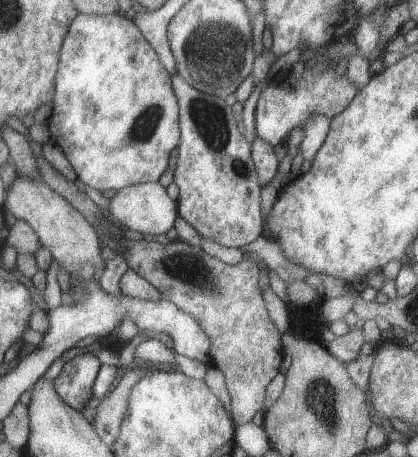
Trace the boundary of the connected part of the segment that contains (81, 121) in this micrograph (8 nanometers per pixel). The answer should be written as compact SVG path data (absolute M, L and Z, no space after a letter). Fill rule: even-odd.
M120 13L78 15L78 18L72 23L71 31L68 32L68 38L64 44L59 75L57 76L57 96L54 102L54 110L47 124L51 130L52 140L64 148L66 156L74 165L74 168L78 171L79 178L86 186L103 192L104 190L119 191L122 188L142 183L159 182L164 170L169 168L168 158L170 158L170 152L177 148L181 139L178 100L176 100L176 95L174 90L172 90L170 76L171 74L164 68L160 58L158 58L158 54L156 54L156 51L152 48L152 45L143 35L143 31L135 21L122 17Z

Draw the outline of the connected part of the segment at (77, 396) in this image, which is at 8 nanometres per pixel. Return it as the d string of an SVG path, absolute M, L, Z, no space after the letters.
M78 355L69 360L56 379L60 396L76 410L84 412L95 398L95 382L103 365L94 355Z

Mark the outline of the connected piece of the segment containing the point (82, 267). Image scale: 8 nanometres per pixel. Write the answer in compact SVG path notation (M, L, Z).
M20 174L14 186L8 190L6 208L20 220L26 220L40 235L43 246L49 248L54 258L70 272L85 272L86 275L101 273L105 260L101 256L99 235L94 225L63 194L44 180L32 180Z

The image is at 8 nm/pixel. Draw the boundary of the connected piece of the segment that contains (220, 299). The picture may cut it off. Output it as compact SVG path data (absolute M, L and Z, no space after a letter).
M121 235L120 246L122 246L121 254L127 265L160 291L162 299L170 300L180 310L193 316L202 330L208 334L211 342L210 361L225 376L227 390L231 396L231 417L235 424L246 424L254 420L260 410L265 409L268 384L274 380L274 376L280 373L280 364L286 354L282 342L284 332L272 324L263 292L258 284L260 265L251 258L243 260L236 266L230 266L206 254L202 247L191 246L182 240L162 245L158 241L130 240Z

